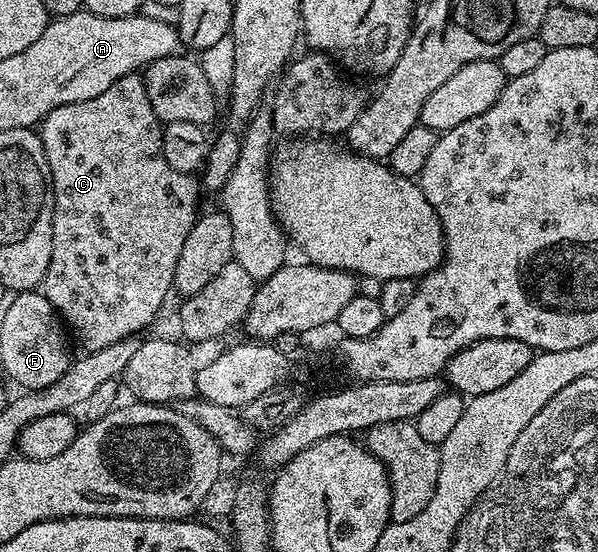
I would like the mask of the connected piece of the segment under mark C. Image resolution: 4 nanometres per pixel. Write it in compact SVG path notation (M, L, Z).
M131 72L118 78L114 86L102 90L98 98L86 98L82 102L70 102L66 106L50 110L50 114L46 114L38 125L38 135L52 175L52 253L50 266L44 275L42 293L56 308L63 323L68 326L72 324L77 338L85 344L83 347L89 352L114 346L114 342L122 342L131 336L139 337L143 328L148 328L155 322L168 292L173 291L174 266L178 266L178 254L182 254L186 234L190 234L201 211L201 181L193 173L174 170L174 166L166 162L162 154L162 125L154 114L154 106L150 106L150 97L146 94L144 77L140 72Z

